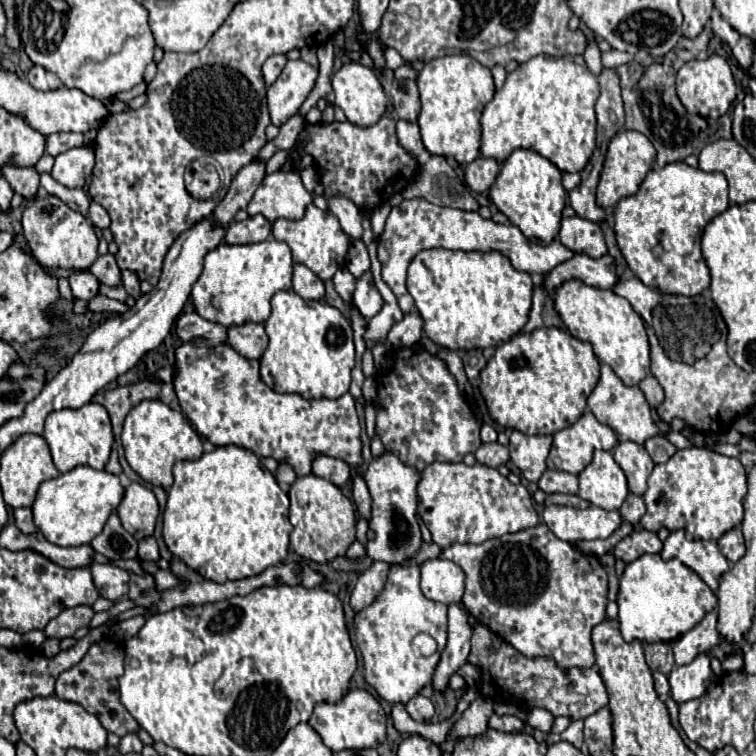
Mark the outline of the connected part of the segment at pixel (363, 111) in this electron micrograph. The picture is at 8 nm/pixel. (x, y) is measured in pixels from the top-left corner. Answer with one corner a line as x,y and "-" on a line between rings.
346,63
332,77
334,103
344,111
346,119
358,127
372,127
386,113
388,97
378,75
360,65

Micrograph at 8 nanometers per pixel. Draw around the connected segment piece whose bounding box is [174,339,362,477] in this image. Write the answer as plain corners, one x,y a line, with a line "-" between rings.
206,339
186,341
176,349
176,375
174,391
184,417
194,425
196,433
206,437
212,445
240,445
254,451
260,457
274,457
278,463
288,463
296,477
312,473
312,461
318,455
330,455
346,461
350,467
362,465
360,421
356,415
356,403
350,393
338,399
302,399
300,395
276,393
262,379
258,361
244,359
228,343
212,345

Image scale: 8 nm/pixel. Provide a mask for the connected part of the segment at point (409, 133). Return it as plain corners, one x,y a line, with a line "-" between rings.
398,119
396,121
396,135
398,135
398,139
406,151
410,151
416,157
424,155
424,145
420,139
420,127
416,123

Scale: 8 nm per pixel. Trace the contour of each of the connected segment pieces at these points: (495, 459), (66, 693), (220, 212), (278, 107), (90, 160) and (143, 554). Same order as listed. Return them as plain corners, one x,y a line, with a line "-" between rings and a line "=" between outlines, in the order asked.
482,443
480,449
474,453
476,461
488,467
498,467
504,465
510,457
508,457
508,447
500,445
500,443
=
102,639
94,643
82,661
74,665
68,671
62,671
56,679
56,691
54,695
64,701
74,701
82,705
88,713
100,717
100,723
116,733
118,737
124,737
128,733
138,733
140,725
138,721
126,711
126,707
120,703
120,691
118,691
118,677
124,673
124,651
110,639
=
252,161
248,167
240,169
236,179
232,179
232,185
226,193
226,197
216,205
212,219
220,227
228,227
228,223
234,219
234,215
240,209
246,209
254,191
264,179
264,163
=
302,59
286,63
280,77
266,91
270,121
276,127
280,127
292,115
296,115
298,107
312,91
316,77
318,77
318,69
306,65
=
76,147
60,153
54,161
50,175
64,187
84,187
94,167
94,151
90,147
=
153,536
138,541
138,557
143,561
157,561
160,558
158,544

